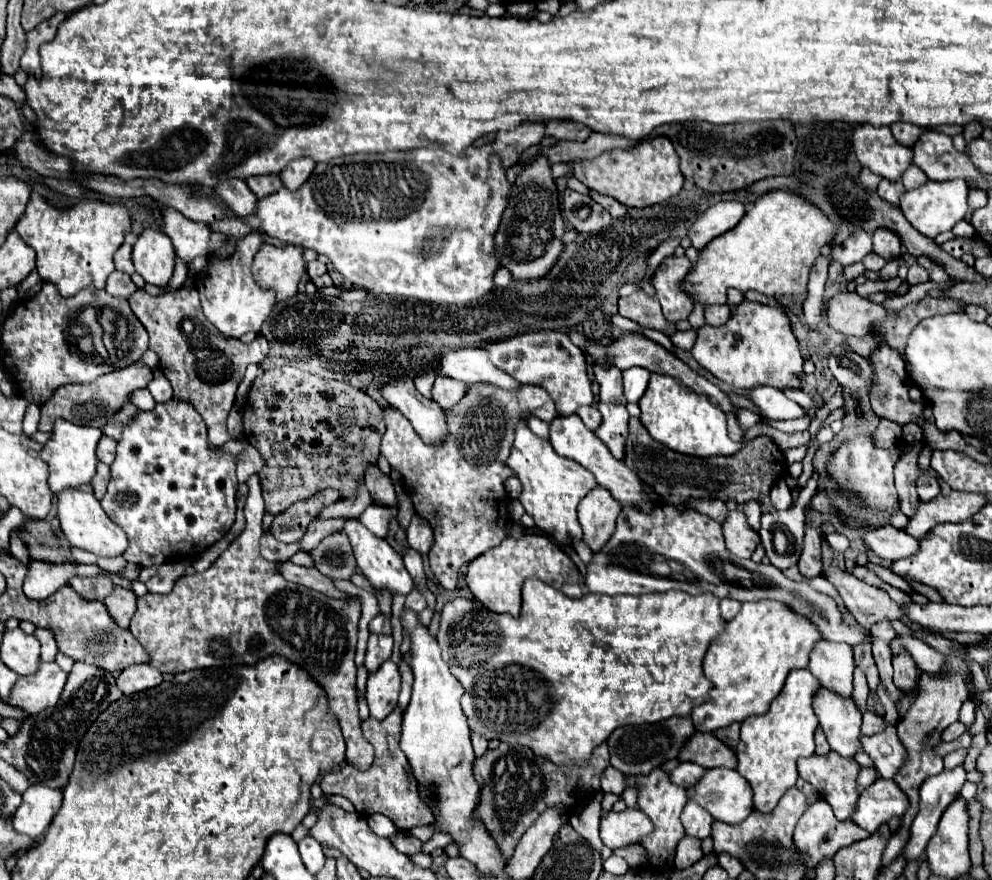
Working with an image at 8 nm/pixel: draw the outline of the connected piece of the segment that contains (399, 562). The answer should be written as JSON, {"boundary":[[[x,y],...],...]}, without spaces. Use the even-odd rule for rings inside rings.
{"boundary":[[[347,520],[345,532],[351,540],[351,546],[353,546],[353,552],[355,552],[355,558],[357,558],[357,568],[369,580],[373,590],[387,590],[391,596],[395,596],[395,594],[407,596],[413,590],[413,580],[411,580],[407,568],[403,566],[403,558],[399,554],[395,554],[395,550],[383,538],[371,534],[359,520],[357,522]]]}

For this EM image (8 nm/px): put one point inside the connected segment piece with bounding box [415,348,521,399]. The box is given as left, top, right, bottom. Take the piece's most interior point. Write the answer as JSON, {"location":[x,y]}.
{"location":[469,365]}

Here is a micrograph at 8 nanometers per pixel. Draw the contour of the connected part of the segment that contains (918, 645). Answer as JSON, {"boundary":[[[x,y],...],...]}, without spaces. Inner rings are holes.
{"boundary":[[[897,634],[891,640],[891,654],[899,656],[901,652],[909,654],[915,662],[915,666],[921,670],[921,674],[939,674],[939,666],[943,666],[945,654],[937,652],[923,640],[911,636],[911,634]]]}

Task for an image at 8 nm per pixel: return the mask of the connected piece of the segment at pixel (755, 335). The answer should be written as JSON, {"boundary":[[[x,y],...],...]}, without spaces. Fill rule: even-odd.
{"boundary":[[[743,300],[723,326],[703,326],[697,330],[697,342],[691,354],[717,380],[737,390],[755,386],[773,386],[777,390],[803,388],[803,358],[781,308]]]}

